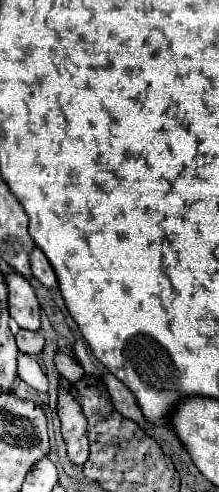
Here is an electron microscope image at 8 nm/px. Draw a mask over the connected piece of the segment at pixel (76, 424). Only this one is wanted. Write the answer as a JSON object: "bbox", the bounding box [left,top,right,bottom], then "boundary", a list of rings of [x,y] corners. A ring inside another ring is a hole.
{"bbox":[59,392,89,464],"boundary":[[[63,392],[59,398],[59,418],[63,438],[67,442],[67,454],[71,462],[85,464],[89,456],[89,442],[87,442],[87,420],[79,410],[79,404],[69,392]]]}

